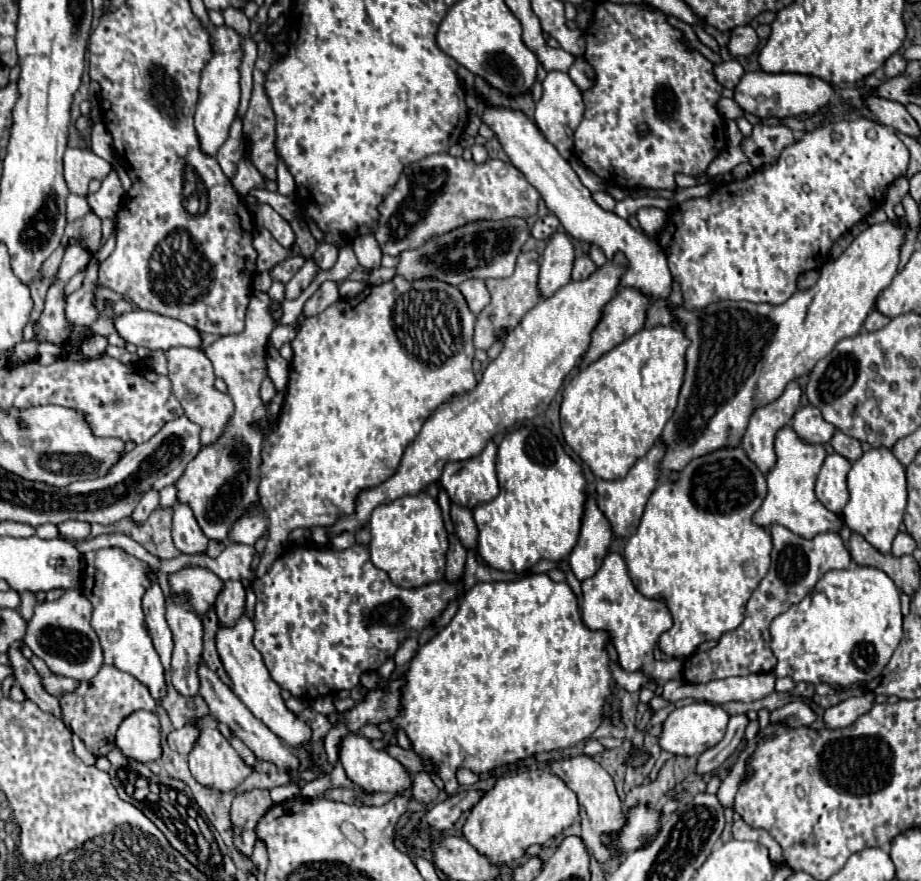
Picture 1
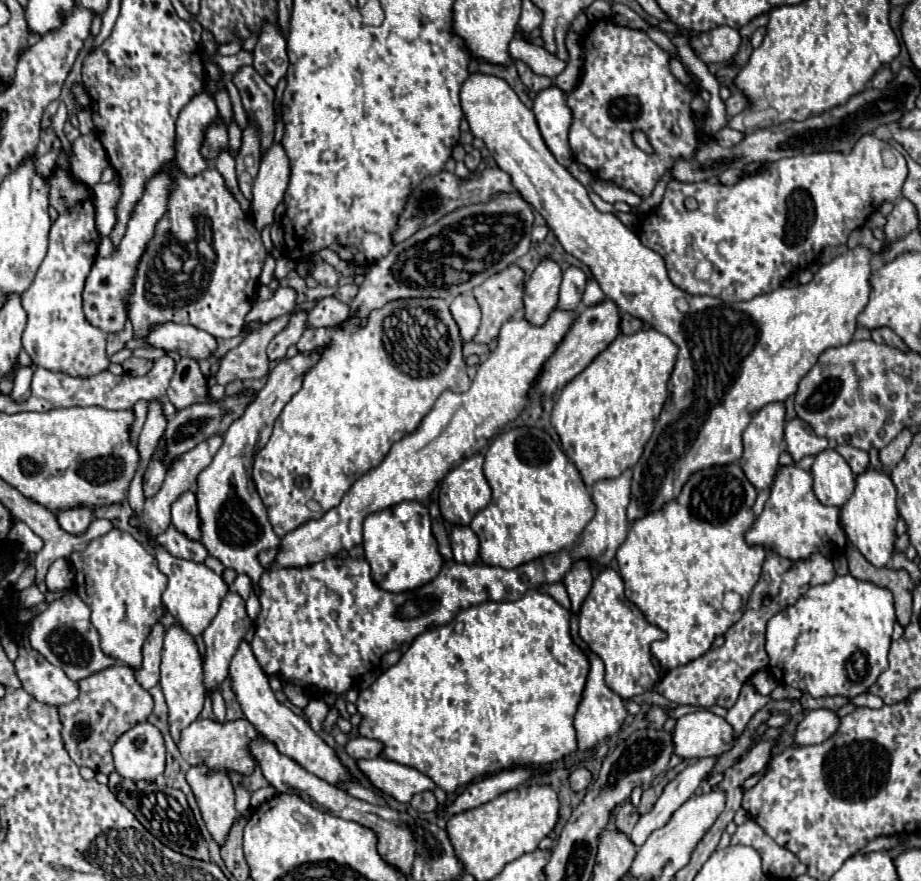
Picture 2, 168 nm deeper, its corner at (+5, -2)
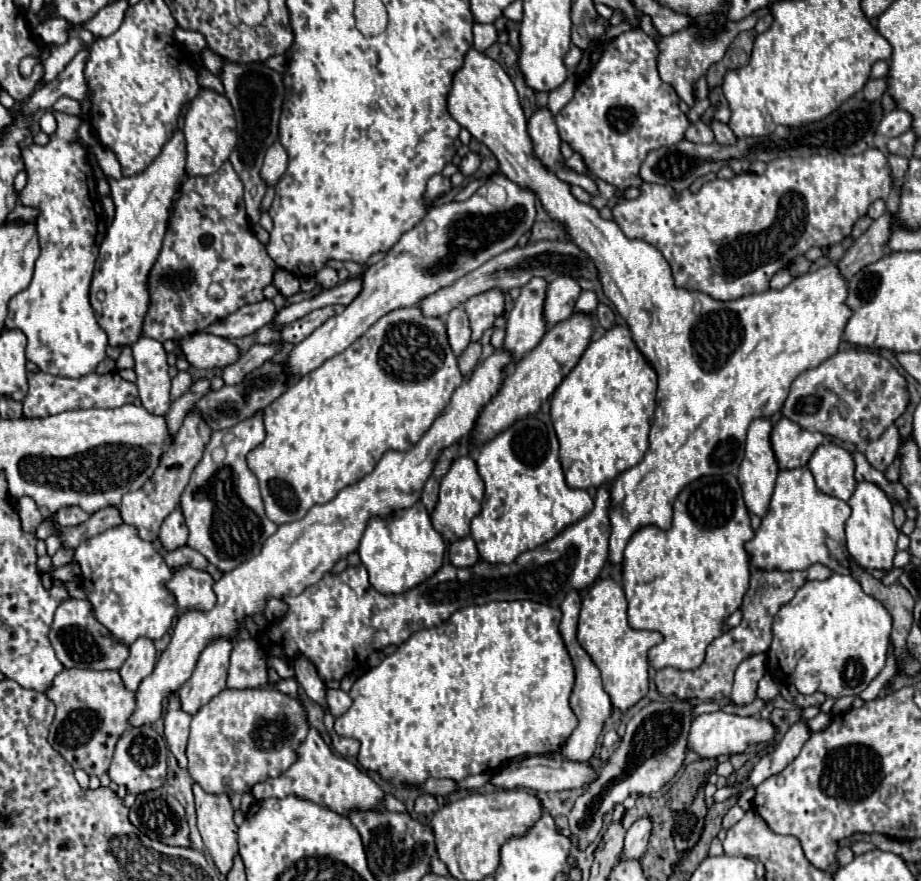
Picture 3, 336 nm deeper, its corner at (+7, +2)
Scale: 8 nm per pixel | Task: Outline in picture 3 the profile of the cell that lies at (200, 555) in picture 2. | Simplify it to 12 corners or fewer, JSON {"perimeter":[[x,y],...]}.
{"perimeter":[[160,539],[154,547],[170,569],[190,565],[206,569],[206,561],[198,551],[188,545],[166,551]]}

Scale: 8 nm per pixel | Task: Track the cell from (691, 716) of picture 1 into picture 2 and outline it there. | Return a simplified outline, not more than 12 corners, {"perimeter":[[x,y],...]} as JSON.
{"perimeter":[[710,711],[678,719],[674,753],[720,757],[736,743],[732,725]]}

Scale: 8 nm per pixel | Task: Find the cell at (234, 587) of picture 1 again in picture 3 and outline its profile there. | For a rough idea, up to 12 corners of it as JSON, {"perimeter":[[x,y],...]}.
{"perimeter":[[214,637],[192,677],[180,687],[184,711],[194,715],[226,689],[236,637]]}

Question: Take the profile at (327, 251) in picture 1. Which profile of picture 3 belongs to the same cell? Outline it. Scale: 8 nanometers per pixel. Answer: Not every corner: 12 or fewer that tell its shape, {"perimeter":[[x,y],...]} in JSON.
{"perimeter":[[322,267],[314,279],[322,287],[336,287],[338,275],[330,267]]}

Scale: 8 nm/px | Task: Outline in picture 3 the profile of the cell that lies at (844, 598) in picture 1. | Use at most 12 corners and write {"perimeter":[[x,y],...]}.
{"perimeter":[[852,575],[806,581],[774,617],[768,673],[858,695],[892,617]]}

